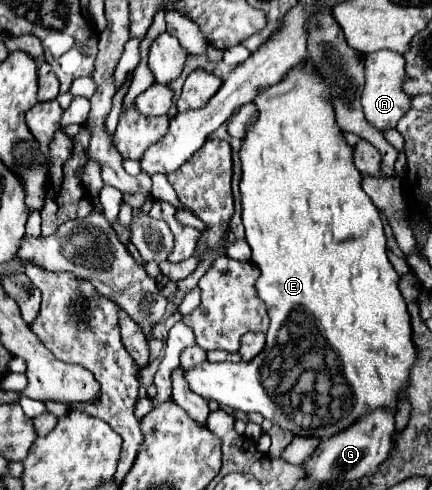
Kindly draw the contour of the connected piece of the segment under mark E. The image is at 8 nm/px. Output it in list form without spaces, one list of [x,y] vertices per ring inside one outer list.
[[[310,61],[292,67],[280,83],[262,89],[254,97],[254,105],[258,107],[258,117],[252,125],[246,127],[246,135],[240,147],[240,163],[242,163],[242,181],[240,181],[240,195],[242,195],[242,221],[246,229],[246,241],[252,249],[252,261],[262,271],[260,279],[256,281],[258,295],[264,299],[270,315],[270,329],[266,333],[266,347],[264,351],[252,359],[252,363],[202,363],[190,369],[184,369],[184,379],[188,381],[192,393],[214,399],[220,405],[242,413],[262,413],[272,423],[288,429],[294,435],[314,435],[314,437],[332,437],[336,431],[342,431],[350,423],[354,423],[360,415],[374,411],[376,407],[392,407],[396,409],[396,395],[408,387],[410,381],[410,367],[416,357],[416,349],[412,343],[412,329],[410,329],[410,315],[406,311],[406,303],[398,289],[398,273],[394,271],[392,263],[388,261],[388,245],[384,235],[384,225],[380,219],[378,209],[370,201],[370,197],[362,189],[362,173],[354,165],[354,147],[350,147],[344,139],[342,129],[336,123],[336,113],[332,107],[328,83],[316,73]]]

